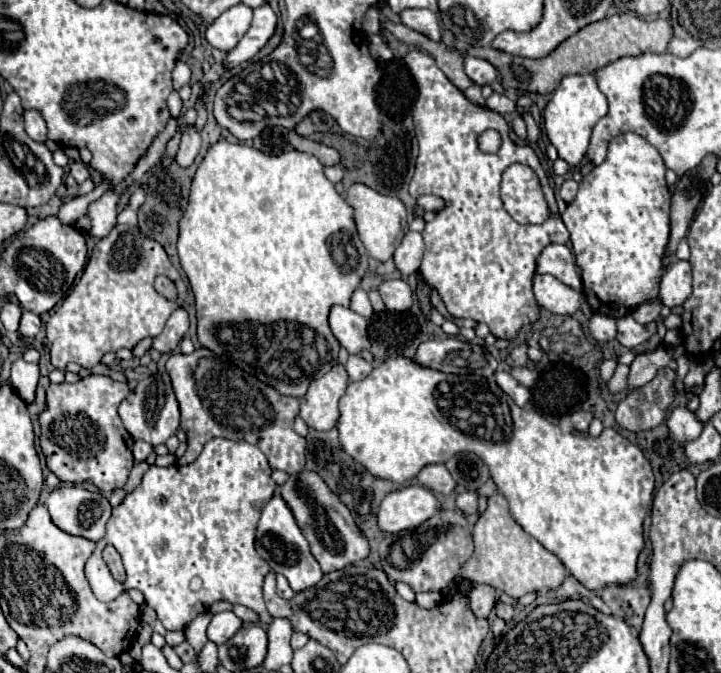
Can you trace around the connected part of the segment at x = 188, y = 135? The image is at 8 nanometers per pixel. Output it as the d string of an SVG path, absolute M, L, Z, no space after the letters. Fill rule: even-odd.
M185 126L181 132L181 144L179 144L179 152L177 152L179 166L183 166L183 168L191 166L195 156L199 154L199 148L201 148L201 134L197 132L195 126Z

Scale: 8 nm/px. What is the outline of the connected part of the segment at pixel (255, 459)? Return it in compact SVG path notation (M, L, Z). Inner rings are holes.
M211 438L199 458L187 466L149 466L143 476L143 482L125 496L125 500L113 508L113 514L107 522L107 534L97 542L95 552L85 564L85 576L93 594L101 602L117 598L123 590L137 588L145 596L145 604L157 612L157 618L167 630L183 630L195 616L207 612L209 606L217 600L231 604L243 604L259 614L263 624L269 624L273 618L263 602L263 580L271 572L269 564L255 552L255 526L261 516L261 508L273 498L275 482L271 480L271 468L265 454L243 440L225 440ZM111 544L123 560L127 582L119 584L111 576L101 552Z

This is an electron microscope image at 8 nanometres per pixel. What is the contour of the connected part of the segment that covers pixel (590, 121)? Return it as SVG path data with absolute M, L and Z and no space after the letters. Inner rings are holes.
M575 74L575 76L565 76L559 84L559 88L553 92L549 104L543 110L543 120L545 120L545 134L549 142L557 148L559 158L565 160L571 166L577 166L589 146L591 130L607 114L607 98L599 90L597 80L593 74Z

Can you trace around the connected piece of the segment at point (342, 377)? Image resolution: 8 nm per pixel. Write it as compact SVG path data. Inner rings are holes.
M341 364L333 366L329 374L313 380L307 394L301 398L301 418L315 430L331 430L337 424L337 402L349 384L347 372Z

